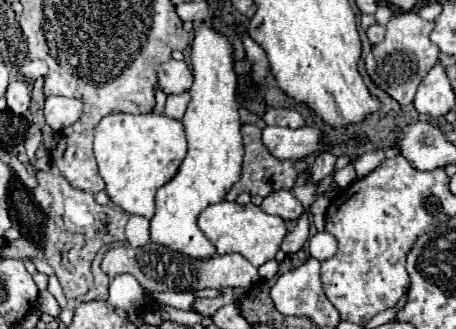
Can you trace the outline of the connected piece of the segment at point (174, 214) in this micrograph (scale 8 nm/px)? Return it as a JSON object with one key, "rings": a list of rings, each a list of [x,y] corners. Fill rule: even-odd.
{"rings":[[[204,22],[194,28],[194,40],[190,46],[190,64],[194,84],[190,88],[190,104],[182,118],[188,154],[178,174],[156,192],[156,214],[150,220],[150,240],[172,250],[184,252],[192,258],[214,256],[214,244],[200,232],[196,218],[198,214],[216,202],[224,200],[224,194],[240,178],[242,166],[242,134],[236,102],[236,72],[234,72],[234,50],[230,40]]]}

